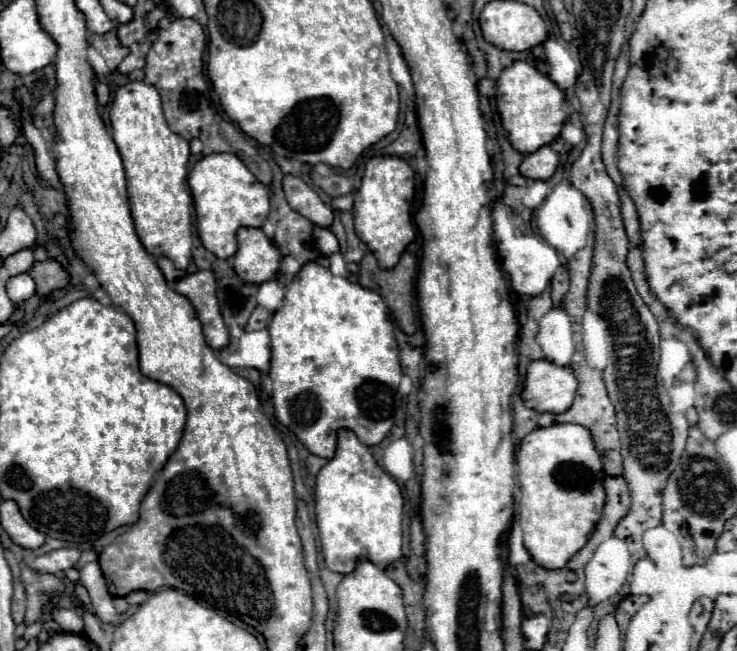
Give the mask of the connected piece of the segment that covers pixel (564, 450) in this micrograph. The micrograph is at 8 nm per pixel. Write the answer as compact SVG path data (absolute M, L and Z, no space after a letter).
M551 424L547 428L535 428L529 432L519 446L519 486L521 486L521 500L519 500L519 524L523 530L523 546L531 554L533 562L547 570L557 570L567 564L567 560L581 550L595 524L601 518L603 504L605 504L605 488L603 488L603 462L601 454L595 448L593 434L589 428L581 424Z

